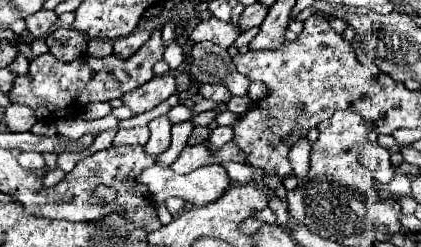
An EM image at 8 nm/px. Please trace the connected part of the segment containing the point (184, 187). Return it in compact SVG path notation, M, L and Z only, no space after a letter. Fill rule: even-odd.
M153 164L141 172L139 182L149 186L151 196L157 198L157 202L177 196L191 204L211 204L227 190L227 186L231 186L231 178L223 166L201 166L187 176L179 176L171 168Z

